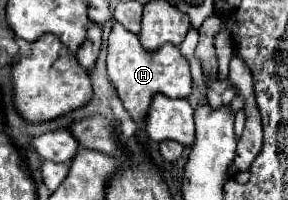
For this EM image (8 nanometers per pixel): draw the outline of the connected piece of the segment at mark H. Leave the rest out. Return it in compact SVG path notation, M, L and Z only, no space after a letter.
M114 23L112 33L108 39L108 79L116 89L124 109L132 115L136 123L146 119L150 109L152 97L162 93L166 97L180 97L186 99L192 93L192 77L188 61L182 57L180 49L174 45L164 45L158 53L150 53L140 45L138 35L130 33L124 25Z

